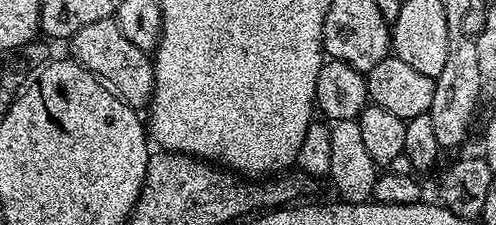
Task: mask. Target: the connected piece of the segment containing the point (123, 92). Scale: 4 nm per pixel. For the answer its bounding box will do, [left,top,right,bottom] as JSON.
[70,18,152,109]

